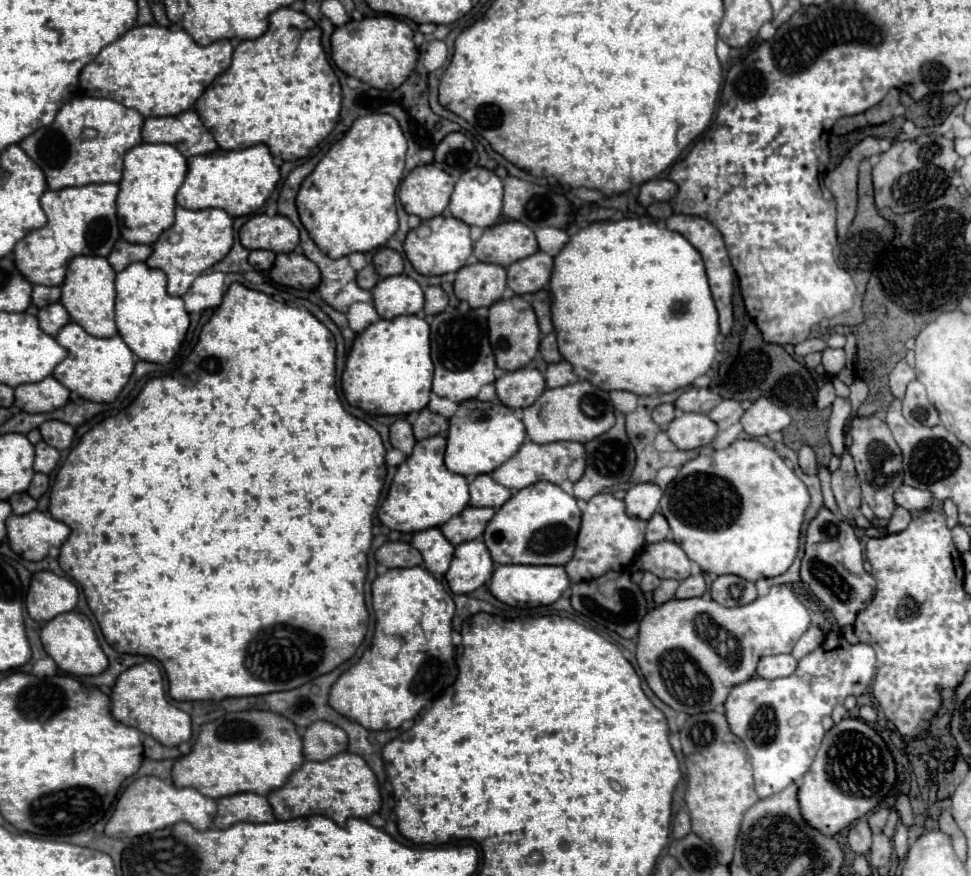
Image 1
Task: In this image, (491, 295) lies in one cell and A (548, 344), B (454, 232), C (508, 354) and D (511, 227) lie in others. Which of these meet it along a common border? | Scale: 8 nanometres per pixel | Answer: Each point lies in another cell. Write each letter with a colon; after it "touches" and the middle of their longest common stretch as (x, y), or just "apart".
A: apart
B: touches (462, 267)
C: touches (495, 302)
D: touches (490, 262)

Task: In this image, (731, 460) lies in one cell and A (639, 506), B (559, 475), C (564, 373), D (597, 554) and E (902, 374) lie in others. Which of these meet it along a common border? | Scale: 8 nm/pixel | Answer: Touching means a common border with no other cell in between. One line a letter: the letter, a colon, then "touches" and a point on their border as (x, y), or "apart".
A: touches (660, 499)
B: apart
C: apart
D: apart
E: apart

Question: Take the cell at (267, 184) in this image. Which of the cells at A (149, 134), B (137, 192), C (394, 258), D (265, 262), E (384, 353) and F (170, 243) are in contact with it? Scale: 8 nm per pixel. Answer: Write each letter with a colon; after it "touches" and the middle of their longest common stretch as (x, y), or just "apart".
A: touches (203, 154)
B: touches (182, 183)
C: apart
D: apart
E: apart
F: touches (205, 208)

